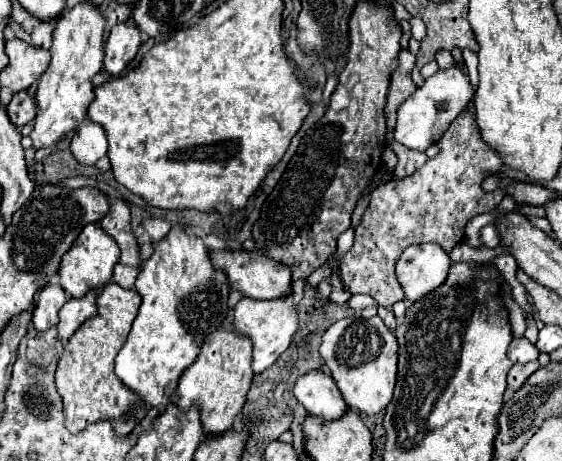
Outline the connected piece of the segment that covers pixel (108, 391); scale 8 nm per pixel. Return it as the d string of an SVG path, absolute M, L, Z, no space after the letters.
M107 283L97 295L97 315L87 319L65 343L65 351L57 365L55 383L63 397L65 423L71 433L83 431L97 421L111 421L117 435L129 435L147 413L147 405L129 391L113 373L113 361L123 347L127 333L135 321L141 299L137 291L127 291L117 283Z

